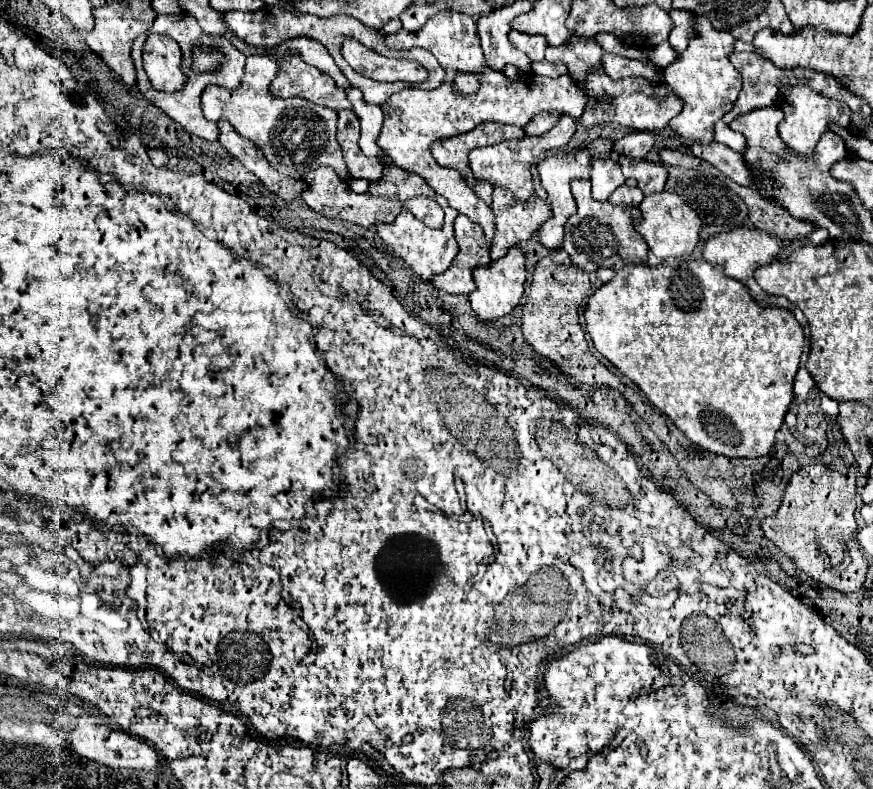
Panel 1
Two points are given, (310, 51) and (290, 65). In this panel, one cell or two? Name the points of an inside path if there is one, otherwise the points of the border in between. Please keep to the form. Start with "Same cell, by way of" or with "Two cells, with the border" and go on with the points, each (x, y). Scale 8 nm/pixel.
Two cells, with the border (275, 55), (282, 57), (297, 53), (305, 63), (311, 64), (328, 74), (328, 76), (331, 76), (335, 80), (337, 87), (345, 89)

